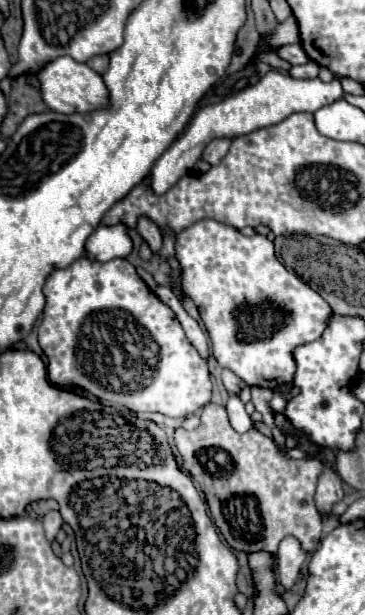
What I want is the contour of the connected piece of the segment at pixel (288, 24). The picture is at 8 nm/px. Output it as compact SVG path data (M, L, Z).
M294 16L286 18L274 32L272 36L266 40L266 44L270 48L280 48L284 44L294 44L300 40L300 30L298 30L298 22Z

